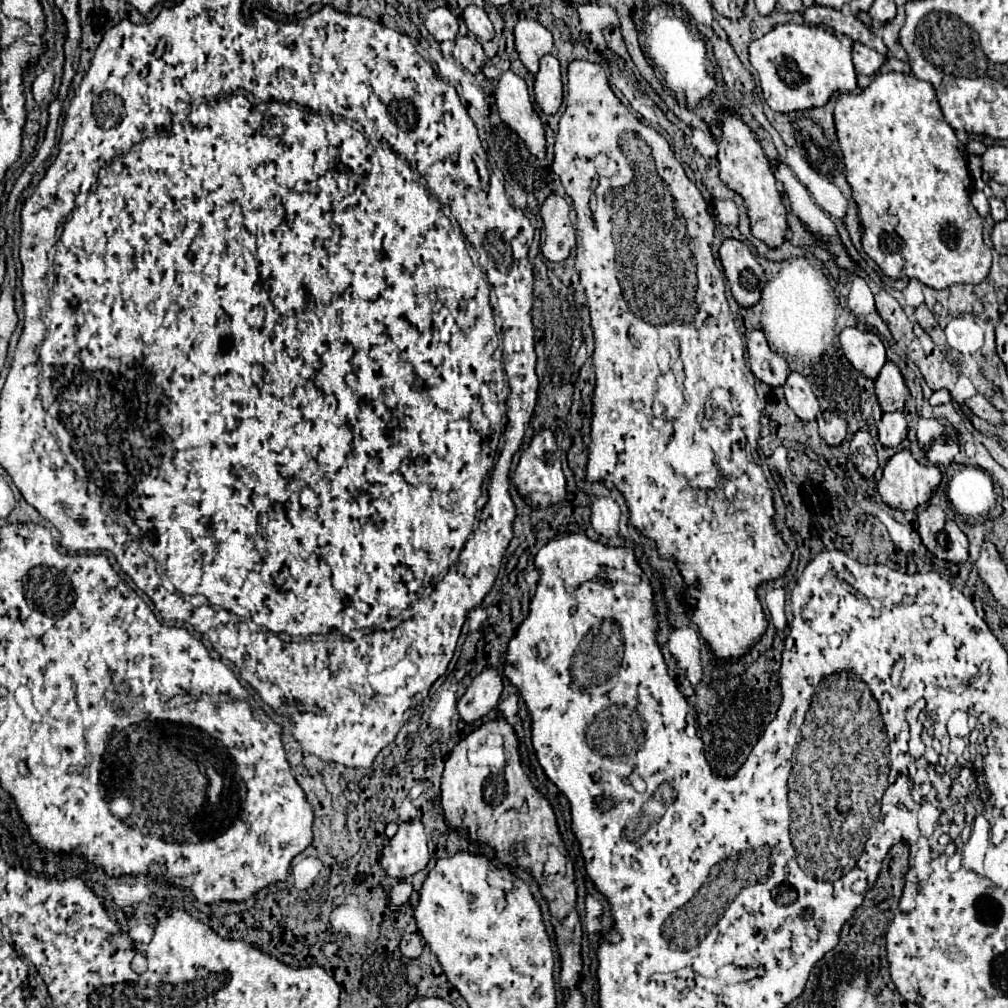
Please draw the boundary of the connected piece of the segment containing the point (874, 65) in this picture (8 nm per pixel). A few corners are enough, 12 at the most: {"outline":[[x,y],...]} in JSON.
{"outline":[[853,44],[857,74],[873,76],[883,66],[885,56],[875,48]]}

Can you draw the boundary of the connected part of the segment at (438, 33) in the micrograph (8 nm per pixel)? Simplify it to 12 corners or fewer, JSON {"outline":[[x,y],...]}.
{"outline":[[449,8],[425,16],[425,28],[437,40],[457,36],[457,18]]}

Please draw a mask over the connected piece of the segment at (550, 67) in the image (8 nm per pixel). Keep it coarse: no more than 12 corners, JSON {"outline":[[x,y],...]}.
{"outline":[[553,54],[541,58],[535,102],[555,114],[563,100],[561,66]]}

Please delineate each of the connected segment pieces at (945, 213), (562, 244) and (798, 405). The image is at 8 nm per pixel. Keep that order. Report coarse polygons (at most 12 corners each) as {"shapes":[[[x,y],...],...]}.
{"shapes":[[[933,86],[839,96],[863,248],[893,280],[979,284],[991,250]],[[563,196],[541,206],[543,256],[565,260],[575,248],[571,206]],[[791,372],[785,386],[789,408],[815,420],[819,402],[809,382]]]}

